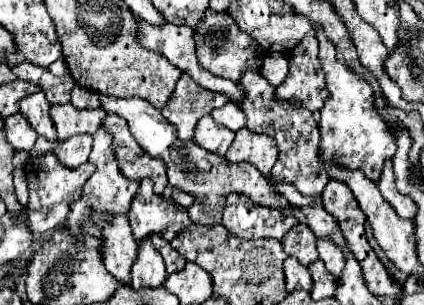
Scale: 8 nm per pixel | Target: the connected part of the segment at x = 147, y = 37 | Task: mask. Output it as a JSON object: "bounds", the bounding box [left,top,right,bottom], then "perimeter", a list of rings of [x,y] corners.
{"bounds":[140,19,244,105],"perimeter":[[[140,19],[140,43],[144,43],[144,47],[152,49],[152,51],[160,51],[164,57],[168,57],[168,61],[172,65],[176,65],[178,69],[182,69],[184,73],[188,73],[198,85],[210,89],[210,91],[218,91],[230,97],[230,101],[234,101],[236,105],[242,103],[244,99],[244,87],[240,87],[234,81],[228,81],[224,77],[216,77],[210,71],[206,71],[200,63],[198,63],[198,55],[196,55],[196,45],[194,45],[194,29],[192,27],[180,27],[180,25],[164,25],[164,27],[152,27],[148,23],[144,23]]]}

